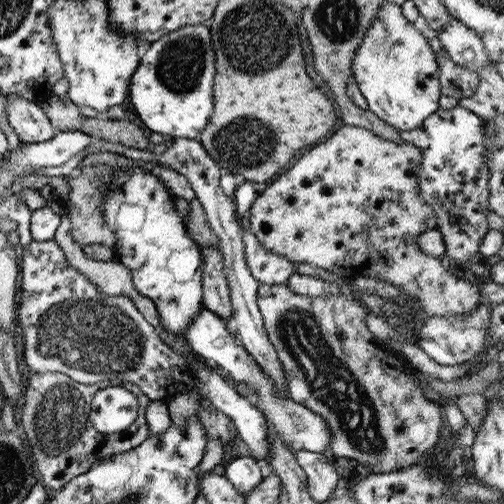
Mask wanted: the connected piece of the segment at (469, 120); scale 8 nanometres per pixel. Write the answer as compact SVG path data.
M461 106L438 108L417 128L399 133L399 137L421 152L417 186L421 200L435 212L436 228L442 234L446 257L470 262L473 255L478 256L478 244L489 229L485 220L489 171L483 163L486 150L483 146L485 120L466 109Z

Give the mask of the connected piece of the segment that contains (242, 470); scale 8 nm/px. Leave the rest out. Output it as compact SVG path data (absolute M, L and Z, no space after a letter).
M236 457L224 464L220 473L237 490L245 496L262 480L259 466L249 457Z

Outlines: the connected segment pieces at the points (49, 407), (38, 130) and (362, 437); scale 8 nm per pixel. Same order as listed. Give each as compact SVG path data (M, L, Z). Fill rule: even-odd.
M61 372L34 373L31 375L23 394L23 406L21 408L21 428L25 432L27 446L32 452L33 464L37 472L41 475L41 485L46 489L57 492L74 476L84 474L89 471L91 464L118 453L128 452L135 448L148 435L148 428L145 424L144 414L147 407L148 398L138 389L138 385L131 382L124 382L124 388L135 395L137 402L137 414L135 420L125 429L106 435L93 428L91 421L88 420L88 412L93 395L101 389L101 382L91 384L81 384L71 380Z
M9 95L5 103L5 115L9 127L23 143L38 143L51 139L56 130L50 126L38 102Z
M287 282L259 283L256 305L269 344L275 348L281 362L289 398L321 416L327 424L331 436L330 458L349 458L373 473L391 473L411 467L431 446L442 440L439 435L440 404L425 398L423 390L417 386L418 372L369 332L364 320L365 305L359 299L339 291L311 297L293 293Z

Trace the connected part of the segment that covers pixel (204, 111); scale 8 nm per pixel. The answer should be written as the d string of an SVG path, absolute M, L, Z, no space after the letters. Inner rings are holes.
M197 24L168 32L151 44L146 44L140 62L131 75L128 86L129 102L138 120L151 133L173 138L197 139L211 117L211 78L213 78L213 56L209 28Z

